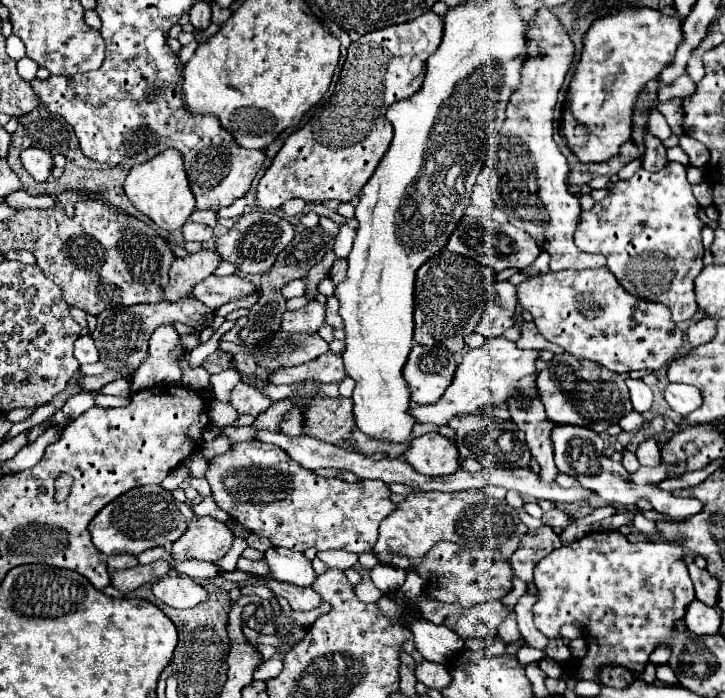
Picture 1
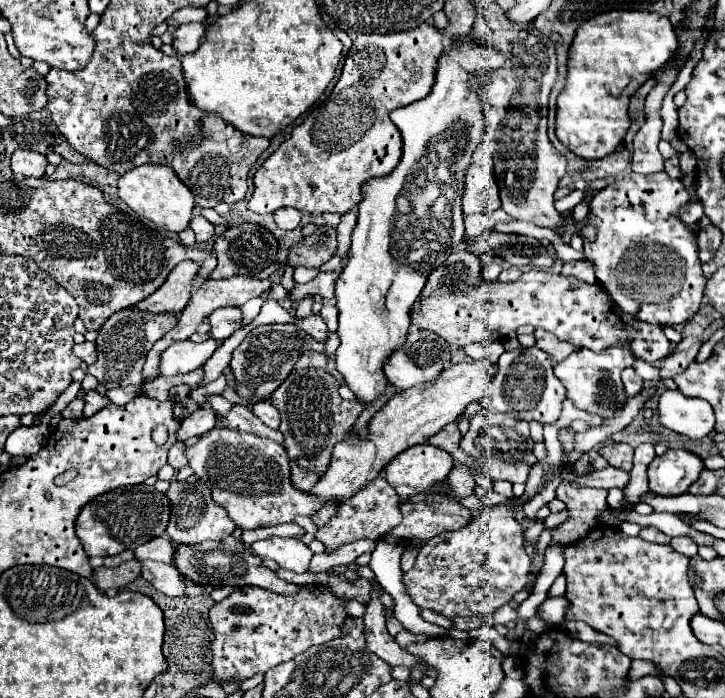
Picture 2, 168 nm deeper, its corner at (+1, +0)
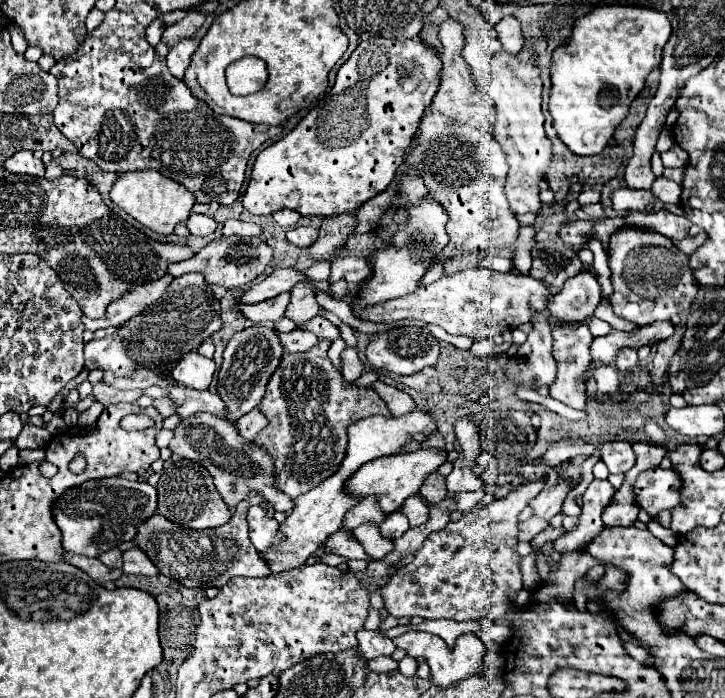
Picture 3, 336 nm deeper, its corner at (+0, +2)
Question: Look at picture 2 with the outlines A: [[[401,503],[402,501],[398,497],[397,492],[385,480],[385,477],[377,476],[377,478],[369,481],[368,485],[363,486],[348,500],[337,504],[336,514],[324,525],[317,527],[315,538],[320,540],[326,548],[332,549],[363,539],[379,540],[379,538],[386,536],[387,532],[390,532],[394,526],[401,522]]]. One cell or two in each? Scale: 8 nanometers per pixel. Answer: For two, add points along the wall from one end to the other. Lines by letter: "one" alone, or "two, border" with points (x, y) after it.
A: one

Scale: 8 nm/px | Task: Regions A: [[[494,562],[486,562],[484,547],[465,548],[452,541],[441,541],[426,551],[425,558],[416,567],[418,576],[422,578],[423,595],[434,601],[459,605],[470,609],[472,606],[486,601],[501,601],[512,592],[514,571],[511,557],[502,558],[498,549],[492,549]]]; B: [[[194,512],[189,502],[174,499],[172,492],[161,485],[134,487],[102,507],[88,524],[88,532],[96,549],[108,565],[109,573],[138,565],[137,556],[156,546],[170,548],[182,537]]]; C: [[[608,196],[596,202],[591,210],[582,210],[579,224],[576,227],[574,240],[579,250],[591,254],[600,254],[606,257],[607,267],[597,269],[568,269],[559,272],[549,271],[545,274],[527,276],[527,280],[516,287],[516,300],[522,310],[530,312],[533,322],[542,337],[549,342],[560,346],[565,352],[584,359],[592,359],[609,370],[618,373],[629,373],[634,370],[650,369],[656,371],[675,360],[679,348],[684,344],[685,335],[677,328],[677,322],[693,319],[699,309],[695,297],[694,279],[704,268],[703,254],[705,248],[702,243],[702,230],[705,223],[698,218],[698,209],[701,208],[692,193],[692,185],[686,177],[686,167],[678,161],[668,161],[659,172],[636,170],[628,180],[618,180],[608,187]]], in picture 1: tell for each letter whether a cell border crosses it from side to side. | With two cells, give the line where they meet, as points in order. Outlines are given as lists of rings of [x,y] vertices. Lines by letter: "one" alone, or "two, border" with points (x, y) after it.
A: one
B: two, border (136, 557), (132, 553), (118, 553), (105, 558)
C: two, border (607, 267), (625, 291), (643, 300), (664, 305), (670, 312), (671, 320), (674, 323)

